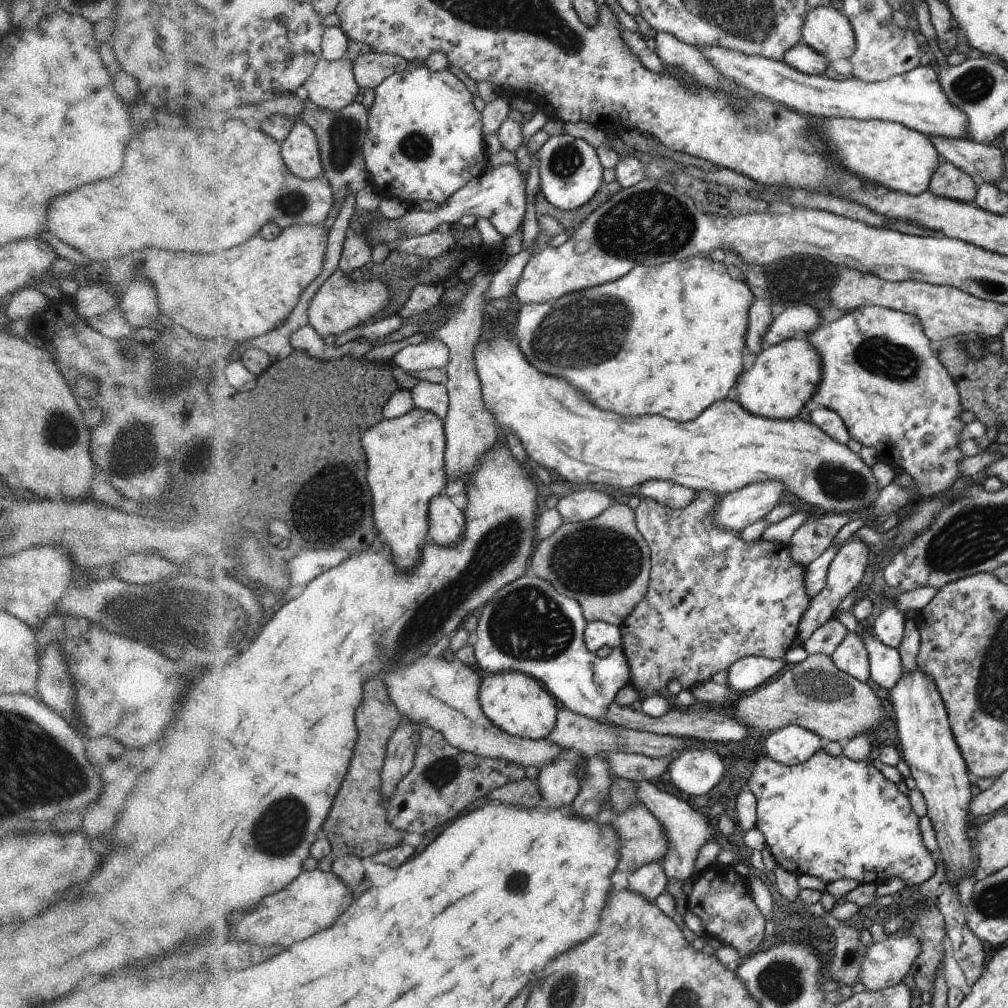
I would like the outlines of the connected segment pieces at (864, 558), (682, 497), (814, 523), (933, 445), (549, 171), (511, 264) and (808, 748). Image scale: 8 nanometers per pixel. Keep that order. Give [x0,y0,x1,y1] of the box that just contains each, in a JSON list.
[[799,537,870,643],[638,480,697,509],[789,513,849,566],[808,306,966,498],[536,134,604,210],[486,248,533,299],[764,725,824,766]]

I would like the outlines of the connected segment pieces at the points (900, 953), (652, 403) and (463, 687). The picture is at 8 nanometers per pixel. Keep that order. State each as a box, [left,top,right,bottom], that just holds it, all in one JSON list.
[[858,936,922,991],[512,254,755,422],[384,656,567,768]]

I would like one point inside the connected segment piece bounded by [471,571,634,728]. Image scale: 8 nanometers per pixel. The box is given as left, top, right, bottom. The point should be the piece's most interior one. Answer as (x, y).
(530, 626)

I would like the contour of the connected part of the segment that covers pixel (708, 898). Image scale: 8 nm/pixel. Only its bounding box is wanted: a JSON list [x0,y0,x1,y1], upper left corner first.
[685,862,771,959]

